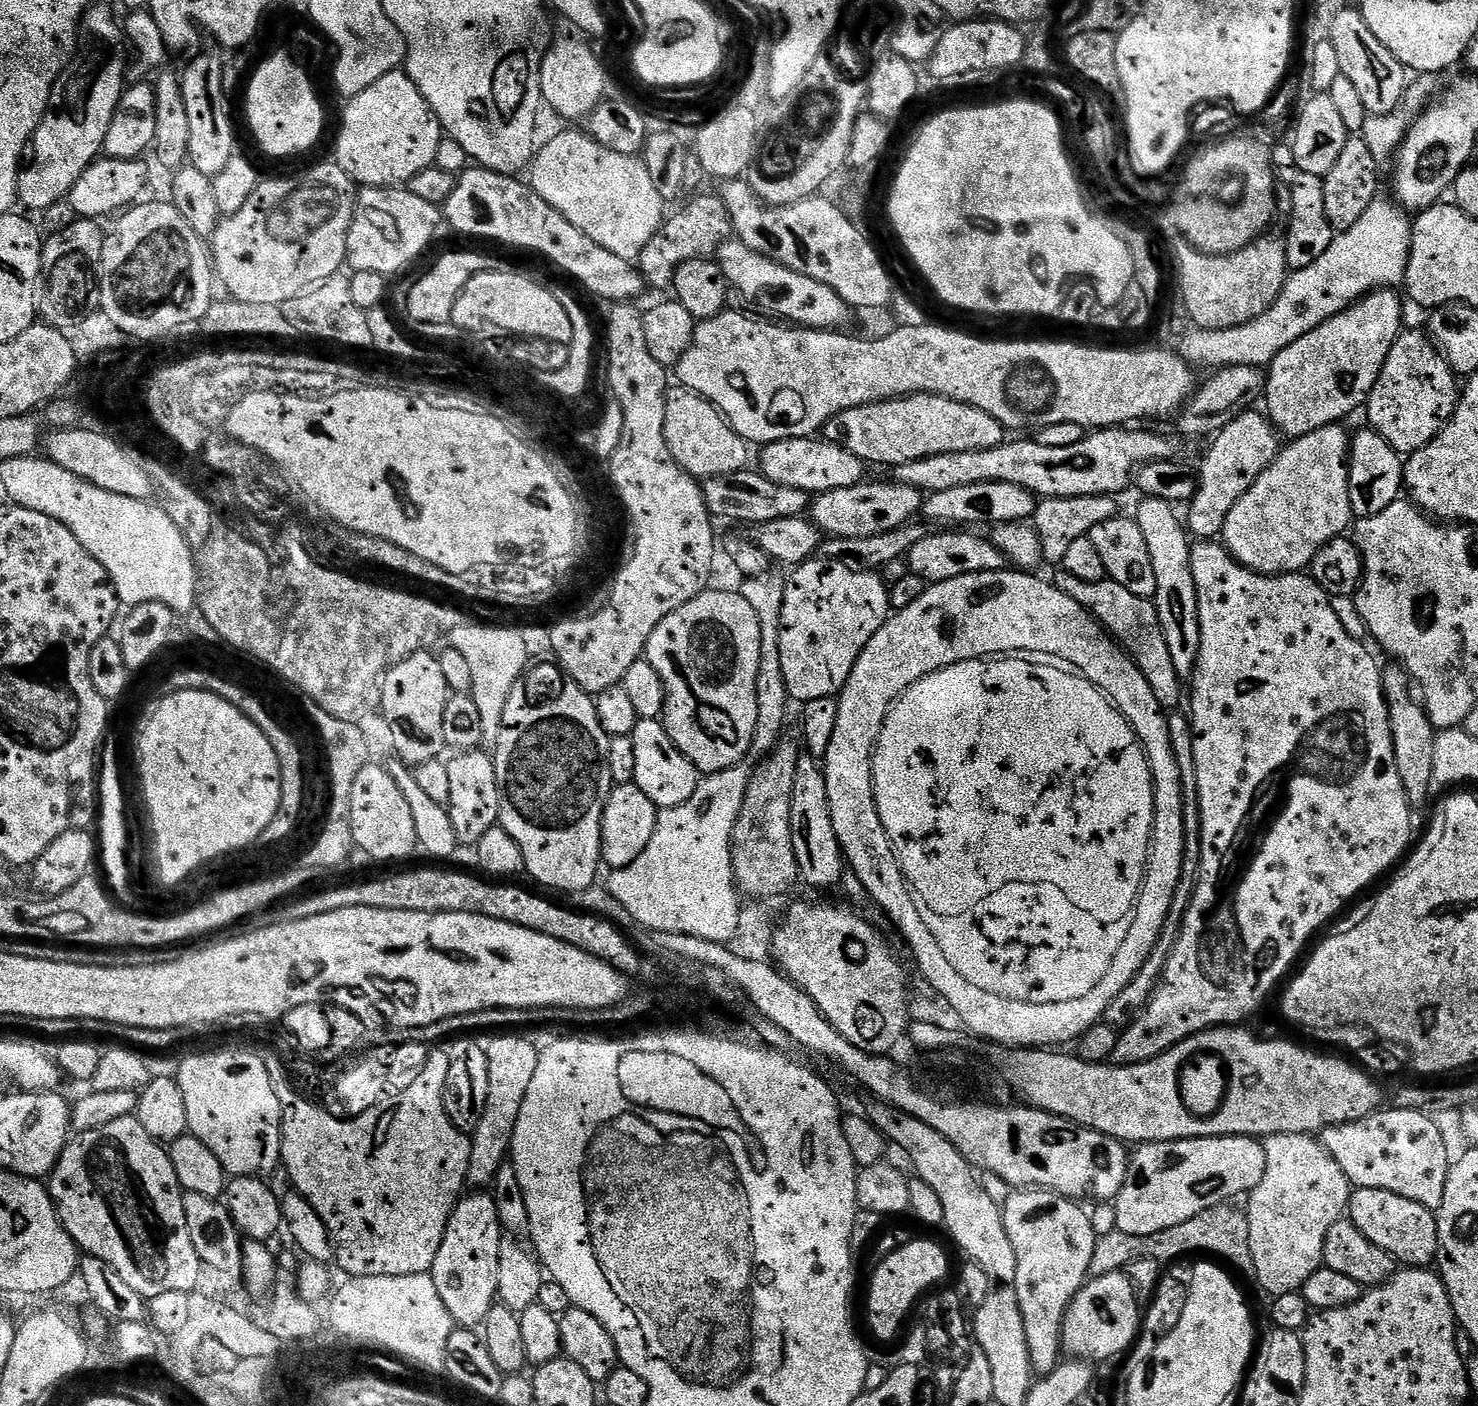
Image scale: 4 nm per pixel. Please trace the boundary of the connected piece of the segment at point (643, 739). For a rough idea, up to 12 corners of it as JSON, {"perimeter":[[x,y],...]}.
{"perimeter":[[640,719],[634,783],[657,809],[694,798],[702,774],[660,720]]}

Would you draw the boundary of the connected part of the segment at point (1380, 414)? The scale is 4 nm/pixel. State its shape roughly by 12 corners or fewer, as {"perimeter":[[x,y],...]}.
{"perimeter":[[1404,330],[1367,427],[1401,454],[1440,435],[1462,391],[1423,331]]}

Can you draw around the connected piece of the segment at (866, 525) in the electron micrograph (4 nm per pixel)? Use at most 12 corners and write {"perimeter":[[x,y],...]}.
{"perimeter":[[889,482],[821,492],[810,519],[825,537],[870,538],[924,507]]}

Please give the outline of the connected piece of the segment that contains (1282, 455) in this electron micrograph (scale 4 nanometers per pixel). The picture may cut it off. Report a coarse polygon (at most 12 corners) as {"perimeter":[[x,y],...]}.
{"perimeter":[[1350,432],[1285,443],[1234,502],[1222,543],[1300,574],[1353,523]]}

